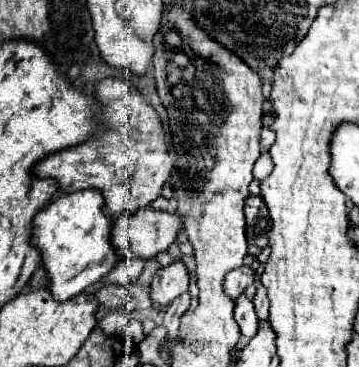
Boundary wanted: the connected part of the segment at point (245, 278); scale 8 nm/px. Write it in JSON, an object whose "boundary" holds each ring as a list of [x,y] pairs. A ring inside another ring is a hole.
{"boundary":[[[240,267],[240,269],[236,269],[236,271],[230,271],[230,273],[224,277],[224,291],[226,291],[228,295],[232,295],[232,299],[236,301],[236,299],[246,291],[246,287],[254,283],[254,275],[256,275],[256,273],[254,273],[250,267]]]}

